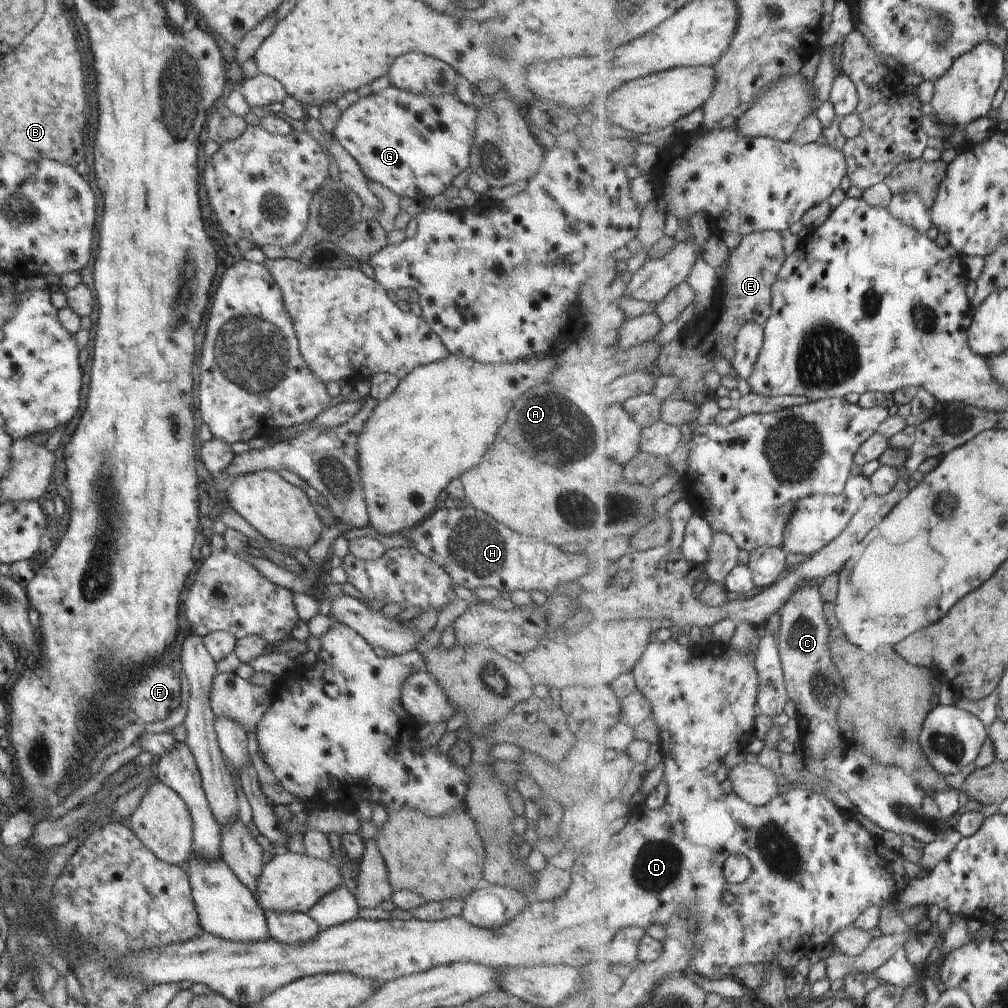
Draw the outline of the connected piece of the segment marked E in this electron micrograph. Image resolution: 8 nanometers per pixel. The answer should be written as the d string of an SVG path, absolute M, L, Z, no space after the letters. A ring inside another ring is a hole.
M778 231L750 233L744 237L742 244L736 250L731 251L731 257L724 266L726 267L725 279L716 291L711 310L706 315L702 315L698 325L689 325L682 330L678 338L663 348L657 360L656 371L659 375L679 376L683 397L692 399L693 394L702 392L706 388L706 372L716 370L717 358L720 355L733 362L733 358L737 355L737 336L748 321L756 321L763 327L767 325L773 313L773 288L778 282L778 275L781 274L787 258L785 234Z

